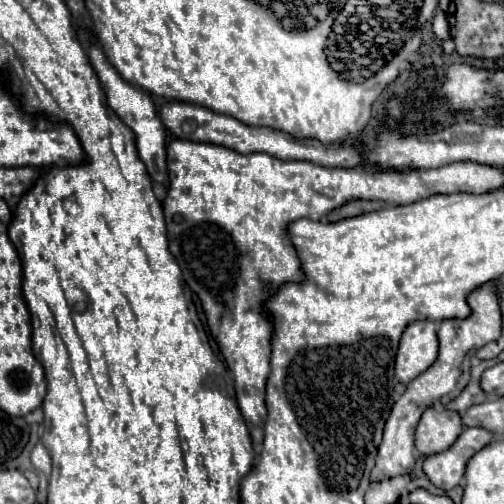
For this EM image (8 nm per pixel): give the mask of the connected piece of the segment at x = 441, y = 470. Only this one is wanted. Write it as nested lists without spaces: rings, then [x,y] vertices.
[[[478,427],[464,429],[452,447],[448,447],[442,453],[428,455],[424,459],[422,469],[424,469],[426,477],[438,489],[450,491],[464,477],[464,467],[466,467],[468,459],[474,453],[478,453],[484,445],[488,445],[490,441],[492,441],[492,433],[486,429],[478,429]]]

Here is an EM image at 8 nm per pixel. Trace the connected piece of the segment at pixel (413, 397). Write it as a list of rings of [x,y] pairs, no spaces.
[[[488,283],[488,285],[478,287],[468,297],[468,303],[472,307],[472,315],[468,319],[452,319],[452,321],[440,323],[440,329],[438,329],[440,353],[436,361],[422,375],[418,375],[414,381],[406,385],[404,395],[394,403],[390,417],[384,425],[384,437],[376,455],[376,465],[370,471],[372,483],[380,483],[384,479],[392,479],[398,475],[408,475],[412,471],[414,431],[420,421],[420,415],[432,405],[446,405],[448,401],[458,397],[470,379],[470,357],[486,343],[500,337],[502,319],[500,319],[500,307],[498,307],[498,297],[494,289],[496,289],[496,283]]]

